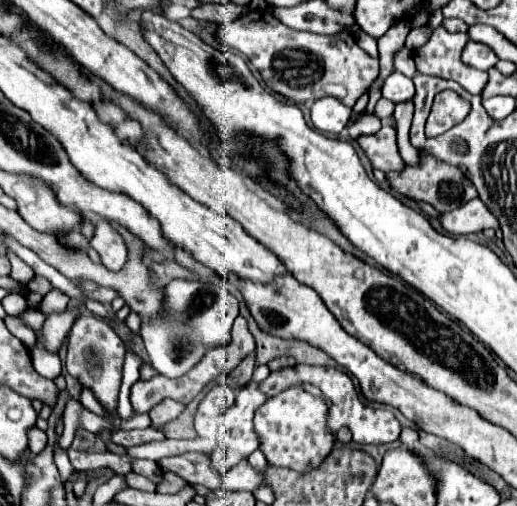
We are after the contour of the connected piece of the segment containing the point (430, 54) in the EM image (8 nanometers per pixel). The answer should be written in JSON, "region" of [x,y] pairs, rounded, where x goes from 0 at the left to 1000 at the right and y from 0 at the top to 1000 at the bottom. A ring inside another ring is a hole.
{"region":[[[845,53],[830,81],[799,101],[807,140],[818,148],[876,156],[907,184],[926,188],[942,164],[942,144],[894,123],[892,107],[905,79],[903,65],[868,65],[861,53]]]}

